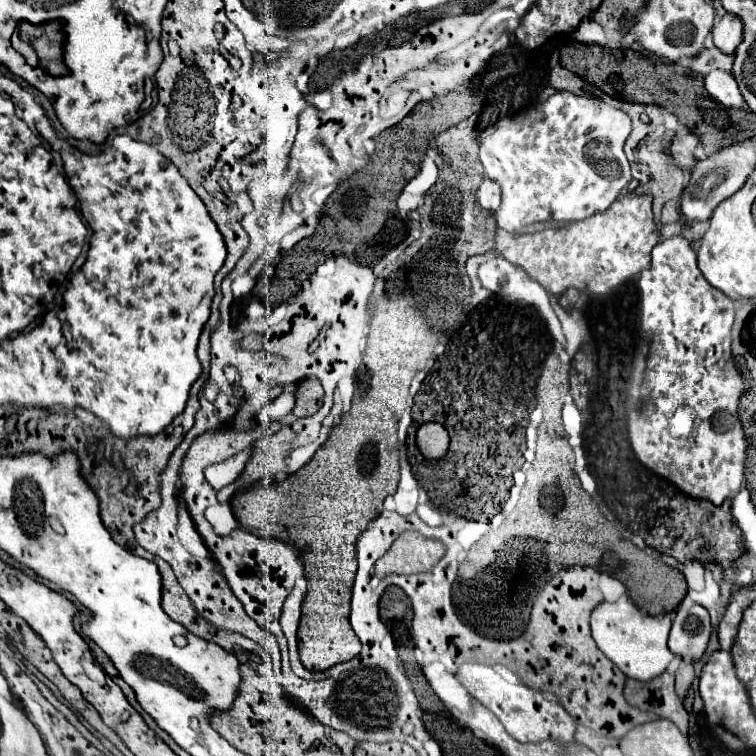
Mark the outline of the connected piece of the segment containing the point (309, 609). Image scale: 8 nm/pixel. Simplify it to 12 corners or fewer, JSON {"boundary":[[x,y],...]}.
{"boundary":[[302,606],[298,650],[308,670],[354,658],[350,606]]}

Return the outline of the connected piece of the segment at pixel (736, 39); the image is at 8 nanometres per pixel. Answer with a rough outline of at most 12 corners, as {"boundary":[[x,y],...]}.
{"boundary":[[736,14],[722,16],[712,28],[714,44],[732,54],[744,26]]}

